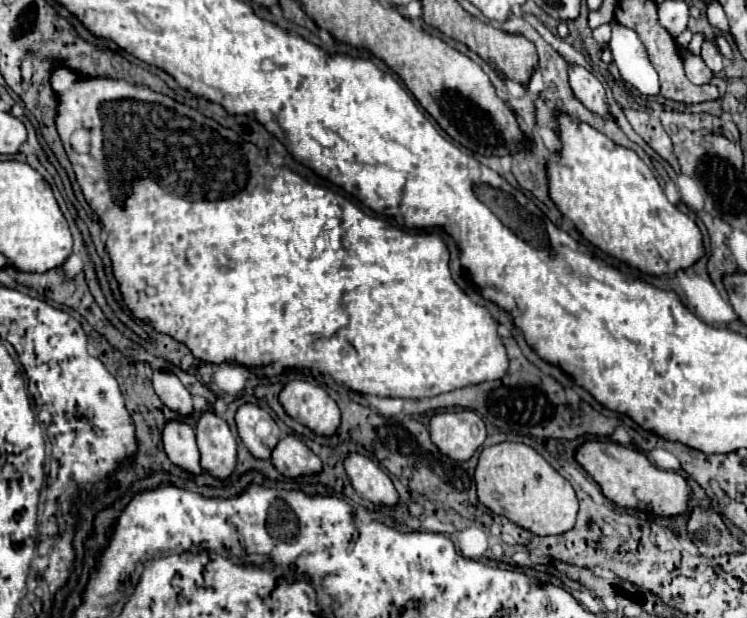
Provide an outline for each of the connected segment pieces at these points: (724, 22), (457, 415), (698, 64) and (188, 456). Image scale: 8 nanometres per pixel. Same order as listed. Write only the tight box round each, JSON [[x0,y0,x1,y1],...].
[[708,2,730,34],[430,410,486,460],[684,54,712,84],[162,422,202,476]]

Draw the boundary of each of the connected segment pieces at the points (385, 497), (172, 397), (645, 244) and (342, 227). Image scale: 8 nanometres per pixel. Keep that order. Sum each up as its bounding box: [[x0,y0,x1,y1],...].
[[344,454,400,506],[152,370,194,416],[548,116,704,276],[52,66,508,398]]

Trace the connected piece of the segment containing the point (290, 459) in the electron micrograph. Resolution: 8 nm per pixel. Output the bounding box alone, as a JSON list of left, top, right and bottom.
[272,436,322,478]

